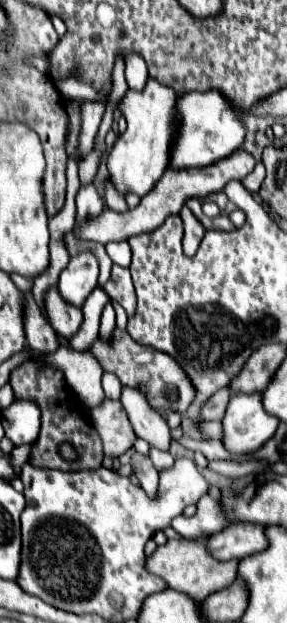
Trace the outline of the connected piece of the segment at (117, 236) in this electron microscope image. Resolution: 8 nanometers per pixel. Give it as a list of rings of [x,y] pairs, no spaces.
[[[239,149],[235,151],[233,155],[229,155],[227,159],[221,159],[209,167],[201,167],[201,169],[195,169],[195,167],[185,167],[185,169],[167,169],[165,175],[159,179],[159,183],[151,189],[151,193],[147,193],[145,197],[141,197],[141,203],[135,207],[135,209],[127,209],[125,213],[117,213],[117,211],[111,211],[109,207],[105,207],[97,217],[91,217],[87,221],[81,221],[73,227],[73,235],[81,241],[93,241],[93,243],[109,243],[109,241],[121,241],[121,239],[129,239],[133,235],[139,235],[139,233],[147,233],[147,231],[153,231],[155,227],[159,227],[169,215],[175,215],[181,211],[183,203],[189,199],[189,197],[205,197],[209,193],[215,193],[215,191],[223,191],[223,187],[231,181],[231,179],[237,179],[241,181],[243,177],[247,177],[255,167],[255,159]]]

